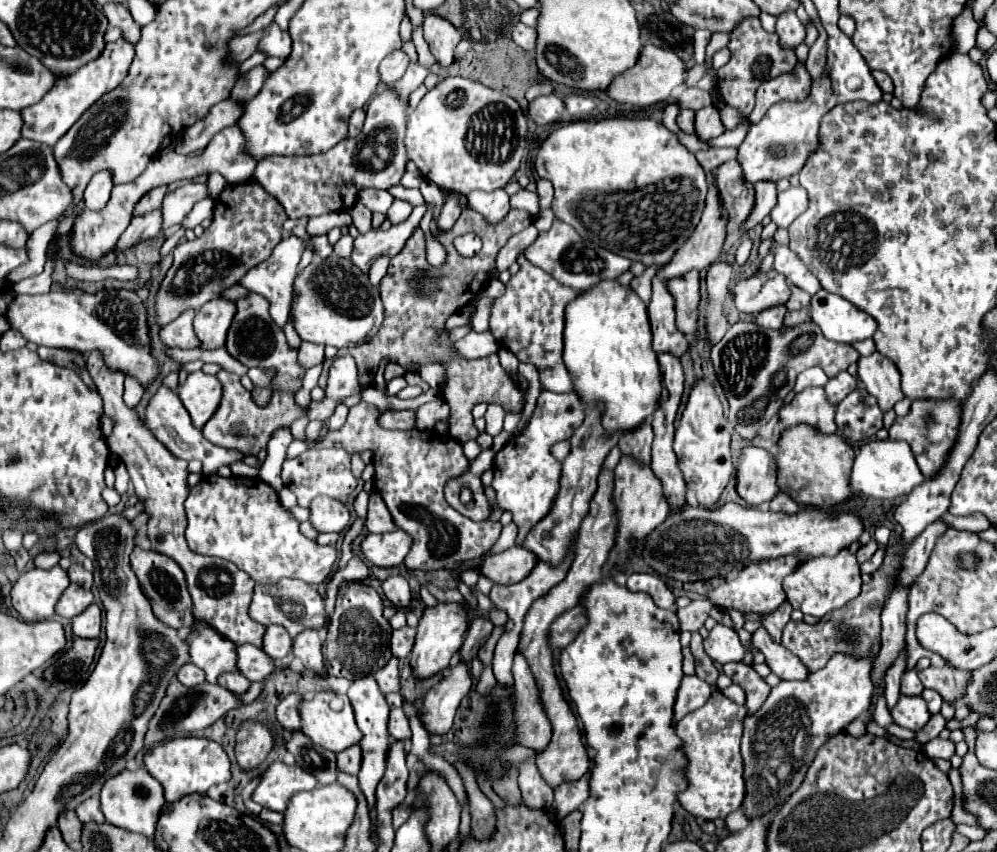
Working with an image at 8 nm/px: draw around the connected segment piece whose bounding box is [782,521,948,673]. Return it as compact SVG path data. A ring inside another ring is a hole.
M934 521L910 543L906 543L906 545L896 543L896 545L888 547L884 561L882 561L882 567L872 573L870 583L862 585L862 591L856 599L846 603L846 607L830 613L828 617L822 617L816 625L808 625L804 621L792 621L790 619L784 627L784 631L782 631L782 645L786 649L790 649L796 657L800 657L800 661L806 665L806 669L810 673L822 669L828 663L828 659L836 653L844 653L844 655L852 655L852 657L874 657L880 651L880 639L878 639L878 635L880 635L880 613L882 613L886 595L896 585L910 587L916 581L916 577L922 575L938 535L944 533L946 529L948 527L944 523Z

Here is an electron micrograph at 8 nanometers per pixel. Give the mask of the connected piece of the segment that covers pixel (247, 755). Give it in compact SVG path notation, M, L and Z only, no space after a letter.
M242 721L236 731L236 761L238 765L248 771L256 769L272 751L274 735L272 729L258 721Z

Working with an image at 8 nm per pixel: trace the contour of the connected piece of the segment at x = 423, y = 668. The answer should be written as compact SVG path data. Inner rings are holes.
M438 603L434 607L424 607L422 619L418 623L418 633L416 633L416 643L410 655L412 671L416 677L432 677L446 669L450 665L450 659L454 653L460 651L464 643L464 633L468 631L470 617L458 603Z

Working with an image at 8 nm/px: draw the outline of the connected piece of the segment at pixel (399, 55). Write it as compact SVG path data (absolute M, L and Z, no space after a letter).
M396 49L396 51L392 51L390 55L386 55L386 59L384 59L382 65L380 65L382 81L384 81L386 85L396 83L396 81L404 75L408 63L410 63L410 59L408 59L408 55L406 55L402 49Z

